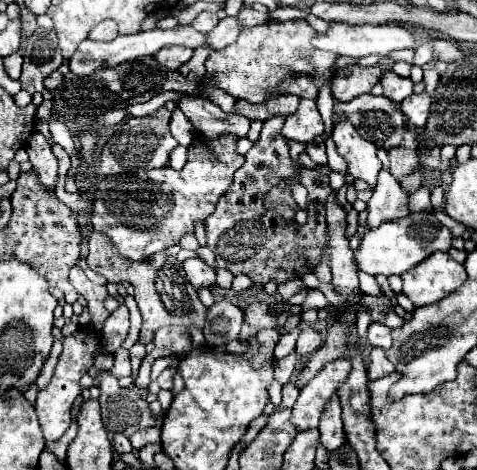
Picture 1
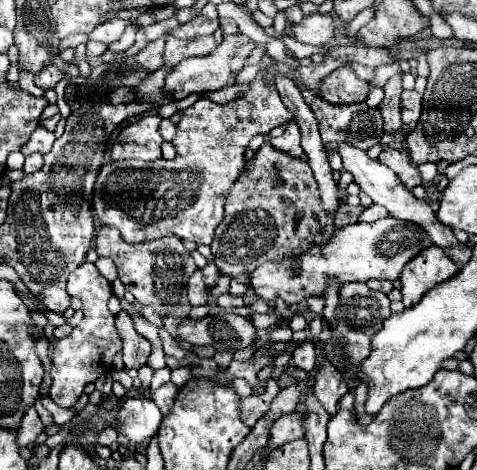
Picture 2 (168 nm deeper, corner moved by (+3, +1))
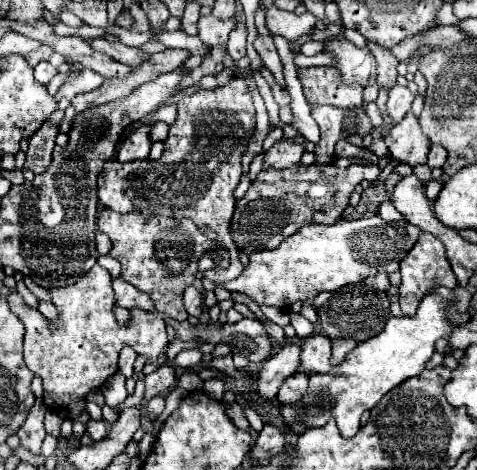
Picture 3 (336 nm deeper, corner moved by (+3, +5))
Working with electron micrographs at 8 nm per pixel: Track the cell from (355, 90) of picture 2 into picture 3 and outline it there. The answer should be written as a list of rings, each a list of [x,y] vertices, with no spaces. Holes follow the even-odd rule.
[[[308,67],[300,69],[298,77],[304,87],[308,103],[336,105],[342,109],[362,105],[362,85],[348,85],[342,81],[336,67]]]

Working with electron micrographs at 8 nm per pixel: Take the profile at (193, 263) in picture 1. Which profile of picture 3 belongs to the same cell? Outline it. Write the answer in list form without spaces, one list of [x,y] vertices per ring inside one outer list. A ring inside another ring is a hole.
[[[194,285],[186,287],[184,291],[184,307],[194,317],[200,317],[204,313],[204,295]]]

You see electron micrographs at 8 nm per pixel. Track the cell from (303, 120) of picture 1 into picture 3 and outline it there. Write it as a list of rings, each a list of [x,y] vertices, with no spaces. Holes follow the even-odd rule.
[[[280,139],[276,141],[264,157],[264,167],[276,167],[276,169],[284,169],[288,165],[296,165],[300,163],[302,155],[304,155],[304,145],[300,141],[290,141],[290,139]]]

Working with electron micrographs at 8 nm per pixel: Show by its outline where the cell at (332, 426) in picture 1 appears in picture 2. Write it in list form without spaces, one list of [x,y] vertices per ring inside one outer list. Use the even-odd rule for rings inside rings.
[[[324,361],[314,371],[314,395],[328,413],[336,411],[340,397],[348,391],[344,375],[332,361]]]

